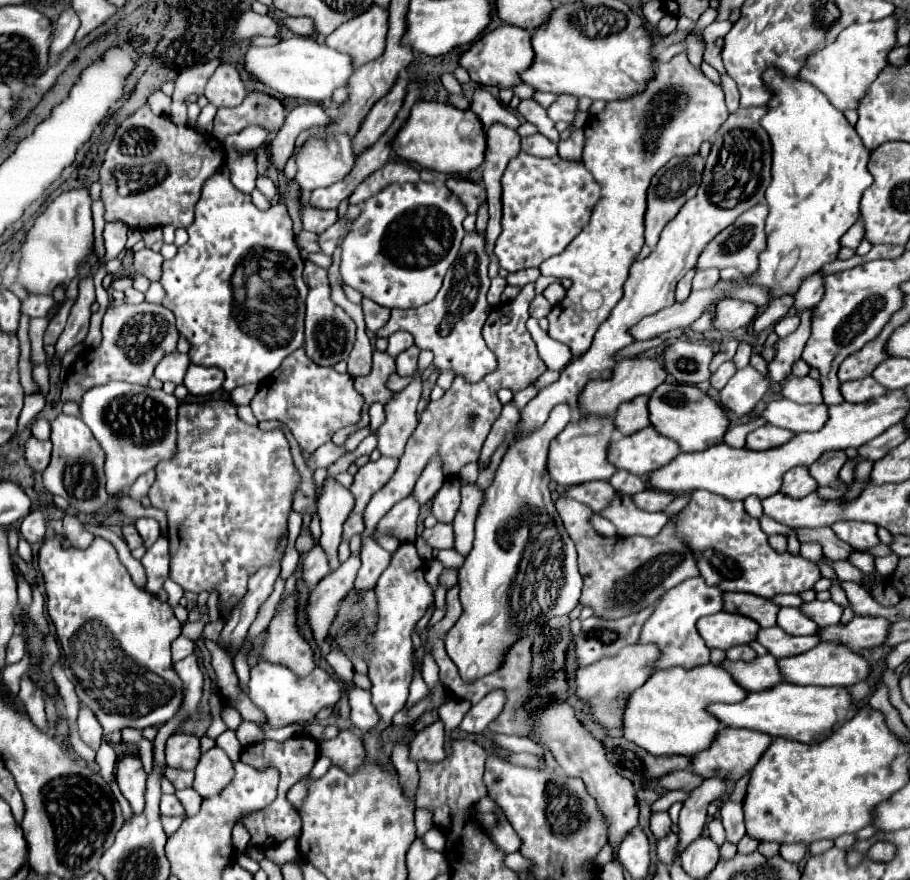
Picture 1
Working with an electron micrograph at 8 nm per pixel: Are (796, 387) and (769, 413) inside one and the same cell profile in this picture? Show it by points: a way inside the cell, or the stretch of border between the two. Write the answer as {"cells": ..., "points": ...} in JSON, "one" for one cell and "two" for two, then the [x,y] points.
{"cells":"two","points":[[784,398],[793,400],[798,404],[816,405],[823,403]]}

